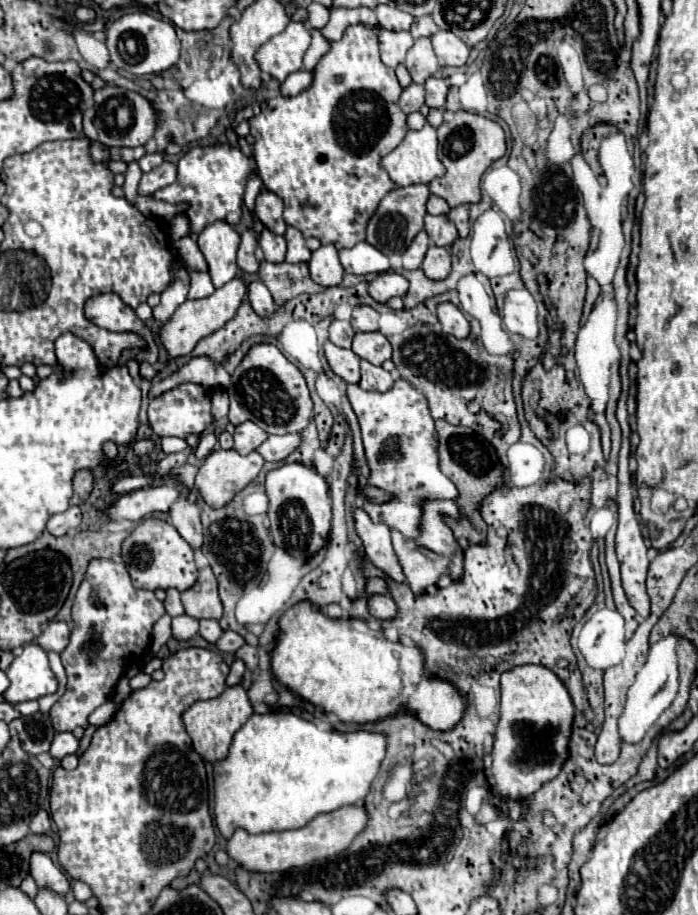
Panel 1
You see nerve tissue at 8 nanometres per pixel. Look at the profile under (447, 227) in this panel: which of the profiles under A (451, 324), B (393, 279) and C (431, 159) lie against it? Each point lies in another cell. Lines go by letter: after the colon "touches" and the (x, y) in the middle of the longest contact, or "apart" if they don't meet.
A: apart
B: apart
C: apart

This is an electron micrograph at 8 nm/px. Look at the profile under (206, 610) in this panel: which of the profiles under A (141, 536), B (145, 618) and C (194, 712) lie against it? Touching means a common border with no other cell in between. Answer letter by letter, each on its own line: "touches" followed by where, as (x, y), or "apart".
A: touches (196, 580)
B: apart
C: apart

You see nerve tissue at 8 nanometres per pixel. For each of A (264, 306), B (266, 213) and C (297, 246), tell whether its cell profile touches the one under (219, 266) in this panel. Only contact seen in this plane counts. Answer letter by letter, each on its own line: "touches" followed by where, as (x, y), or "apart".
A: apart
B: apart
C: apart

